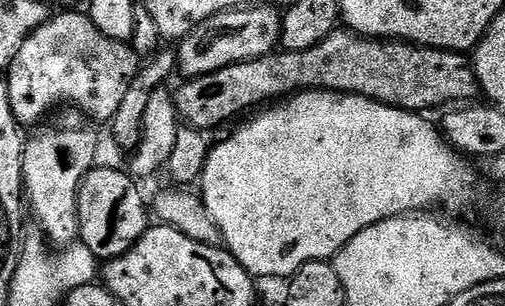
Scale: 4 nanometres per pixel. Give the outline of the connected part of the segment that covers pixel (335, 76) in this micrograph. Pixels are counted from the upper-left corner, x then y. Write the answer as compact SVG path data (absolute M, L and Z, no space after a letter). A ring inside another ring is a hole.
M342 26L328 34L324 42L316 42L312 50L275 50L255 60L224 66L224 70L181 82L173 93L177 118L203 134L210 134L213 128L228 123L241 112L249 113L267 102L278 102L307 90L345 92L347 96L363 96L378 104L419 114L429 113L429 108L442 110L447 106L465 105L480 92L469 55L443 48L424 48L404 40L367 38Z

